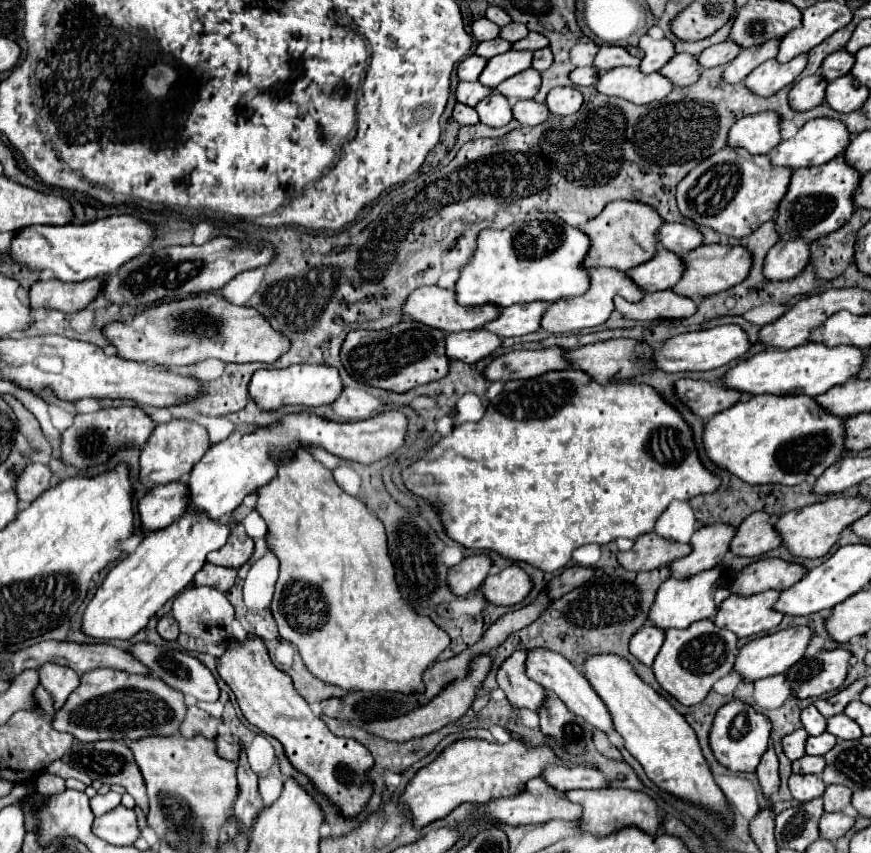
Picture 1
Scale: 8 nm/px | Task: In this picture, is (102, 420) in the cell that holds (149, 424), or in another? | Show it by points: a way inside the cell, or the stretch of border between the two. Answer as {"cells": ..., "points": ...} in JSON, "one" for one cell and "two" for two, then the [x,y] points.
{"cells":"one","points":[[129,421]]}

